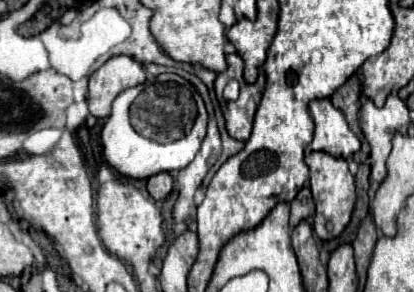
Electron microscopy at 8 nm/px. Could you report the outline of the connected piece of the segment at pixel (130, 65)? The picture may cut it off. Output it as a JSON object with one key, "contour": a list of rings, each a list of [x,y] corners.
{"contour":[[[111,57],[89,77],[89,111],[97,119],[109,117],[113,99],[135,85],[145,83],[145,67],[133,57]]]}

